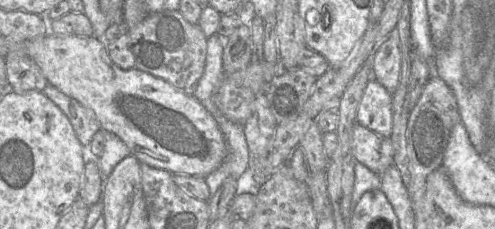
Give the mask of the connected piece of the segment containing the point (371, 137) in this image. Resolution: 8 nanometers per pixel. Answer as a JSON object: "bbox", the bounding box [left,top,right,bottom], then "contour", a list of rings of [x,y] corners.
{"bbox":[350,123,393,175],"contour":[[[355,123],[352,128],[350,147],[354,159],[378,175],[393,165],[393,145],[390,138],[382,137],[358,123]]]}

